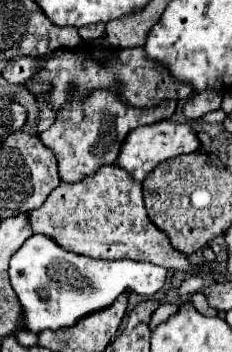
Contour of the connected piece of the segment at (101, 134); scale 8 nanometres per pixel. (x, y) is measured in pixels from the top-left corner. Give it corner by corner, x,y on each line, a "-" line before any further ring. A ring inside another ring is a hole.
95,92
87,104
71,104
71,108
63,108
55,124
39,138
55,152
61,180
77,182
103,164
115,164
115,152
119,152
119,144
131,128
169,118
175,112
175,106
175,100
167,100
167,104
159,104
159,108
127,108
127,104
119,104
111,92

